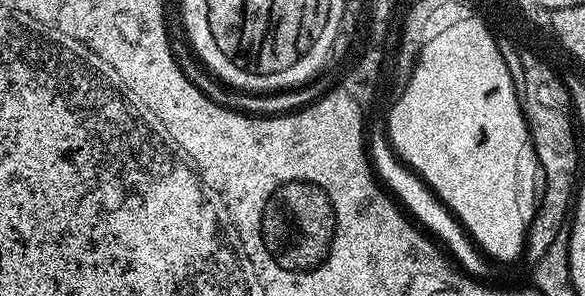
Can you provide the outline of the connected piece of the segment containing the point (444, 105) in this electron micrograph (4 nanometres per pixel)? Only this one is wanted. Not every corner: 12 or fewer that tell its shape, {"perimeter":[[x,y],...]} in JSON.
{"perimeter":[[482,25],[431,40],[396,146],[497,263],[521,257],[536,153]]}

